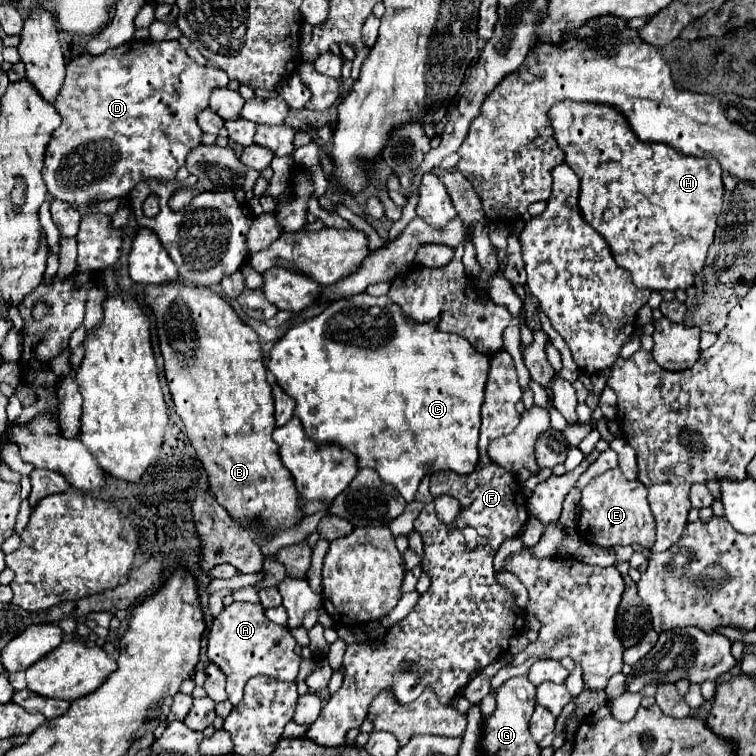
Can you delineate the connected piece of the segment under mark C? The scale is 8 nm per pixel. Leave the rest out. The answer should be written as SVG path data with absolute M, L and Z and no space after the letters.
M363 292L363 294L357 294L347 300L337 300L337 302L329 304L319 316L293 326L271 348L271 370L269 372L275 376L277 384L295 400L295 416L301 418L301 424L311 440L315 440L319 444L337 444L337 446L349 450L353 456L357 456L359 468L377 470L381 480L387 484L393 484L407 502L415 500L417 486L419 486L419 480L423 478L423 474L439 472L439 470L453 470L457 474L469 474L469 472L473 472L473 468L477 464L477 440L479 440L479 426L481 426L479 408L483 404L483 390L485 390L487 372L489 372L489 356L477 354L477 350L473 350L473 346L469 346L469 342L465 342L465 338L461 338L457 334L441 332L437 326L433 326L433 322L423 322L423 324L415 322L413 318L399 312L399 306L389 302L387 296L375 298L375 296L369 296L367 292Z

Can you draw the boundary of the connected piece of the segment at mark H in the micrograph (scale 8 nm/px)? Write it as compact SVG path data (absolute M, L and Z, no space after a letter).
M565 100L549 110L549 118L553 138L565 152L565 162L581 180L579 208L583 218L607 240L617 264L633 274L633 284L657 292L689 288L695 270L703 268L723 206L721 166L717 160L677 154L677 150L659 142L641 142L629 130L625 118L609 106Z

